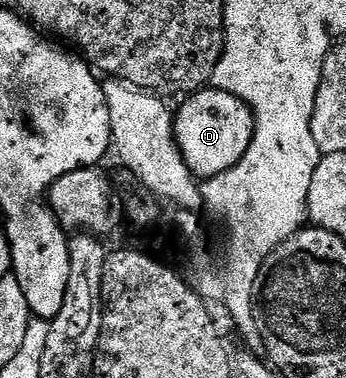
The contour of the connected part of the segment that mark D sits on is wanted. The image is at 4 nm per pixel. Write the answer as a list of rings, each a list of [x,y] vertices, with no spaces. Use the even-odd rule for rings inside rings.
[[[203,88],[176,110],[174,138],[195,178],[215,178],[242,159],[254,139],[254,113],[246,103],[223,90]]]

